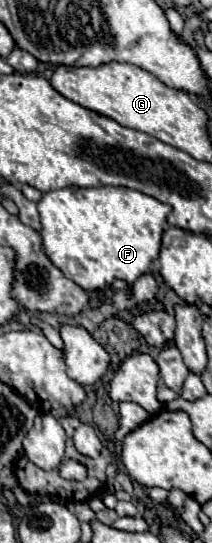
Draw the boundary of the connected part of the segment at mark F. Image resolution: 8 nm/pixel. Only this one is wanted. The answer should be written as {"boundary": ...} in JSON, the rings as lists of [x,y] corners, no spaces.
{"boundary":[[[65,187],[57,191],[49,191],[37,203],[41,215],[41,237],[43,249],[49,259],[63,271],[67,279],[77,283],[83,289],[103,289],[111,285],[115,279],[123,279],[129,285],[149,271],[151,263],[159,257],[161,237],[165,231],[165,223],[169,217],[171,207],[133,189],[127,187],[95,187],[95,189],[81,189],[81,187]]]}

